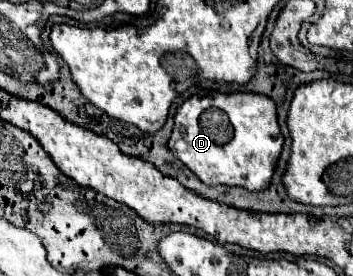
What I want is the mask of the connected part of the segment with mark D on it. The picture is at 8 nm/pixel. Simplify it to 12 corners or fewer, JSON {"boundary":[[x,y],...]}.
{"boundary":[[260,93],[192,95],[170,151],[206,185],[264,189],[282,151]]}

